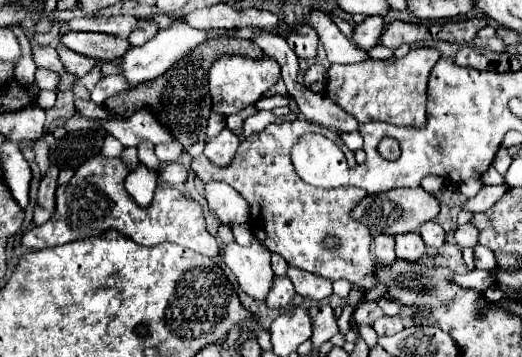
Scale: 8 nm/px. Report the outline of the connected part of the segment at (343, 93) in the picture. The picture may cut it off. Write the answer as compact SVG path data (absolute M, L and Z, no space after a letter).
M412 48L404 58L390 58L390 60L366 60L360 64L332 64L328 70L326 80L326 96L334 100L340 108L344 108L350 116L354 116L360 124L366 122L388 122L396 126L414 126L424 128L426 124L426 104L422 104L422 98L426 98L426 84L428 74L434 68L434 64L440 60L440 52L434 48Z

